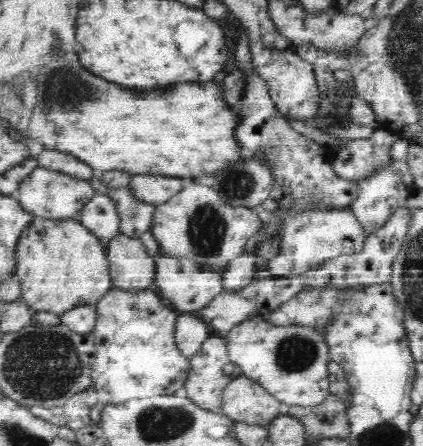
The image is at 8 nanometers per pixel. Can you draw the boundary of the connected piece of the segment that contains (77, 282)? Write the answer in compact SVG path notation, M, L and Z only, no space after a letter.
M34 217L34 222L28 224L28 228L22 232L18 246L16 246L16 276L22 286L22 301L34 308L52 310L58 315L66 311L66 308L74 307L80 298L86 298L86 304L98 302L113 286L111 279L111 265L107 259L107 250L104 241L92 234L80 220L75 218L48 219Z

